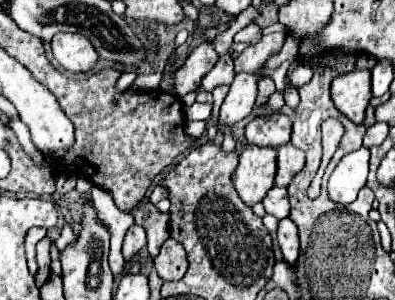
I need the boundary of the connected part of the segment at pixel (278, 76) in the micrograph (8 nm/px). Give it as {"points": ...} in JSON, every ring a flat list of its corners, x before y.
{"points":[[293,59,287,60,286,62,282,63,282,65,276,70,274,70,273,73,271,74,271,78,273,79,278,91,284,90,285,76,286,76,288,67,290,66,290,63,292,61]]}

